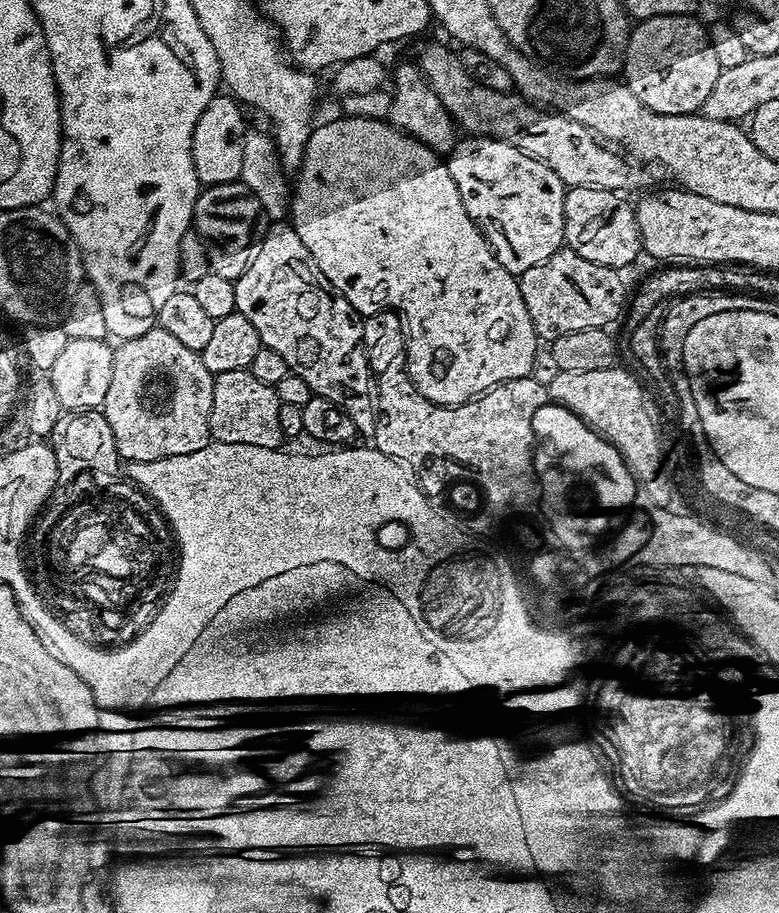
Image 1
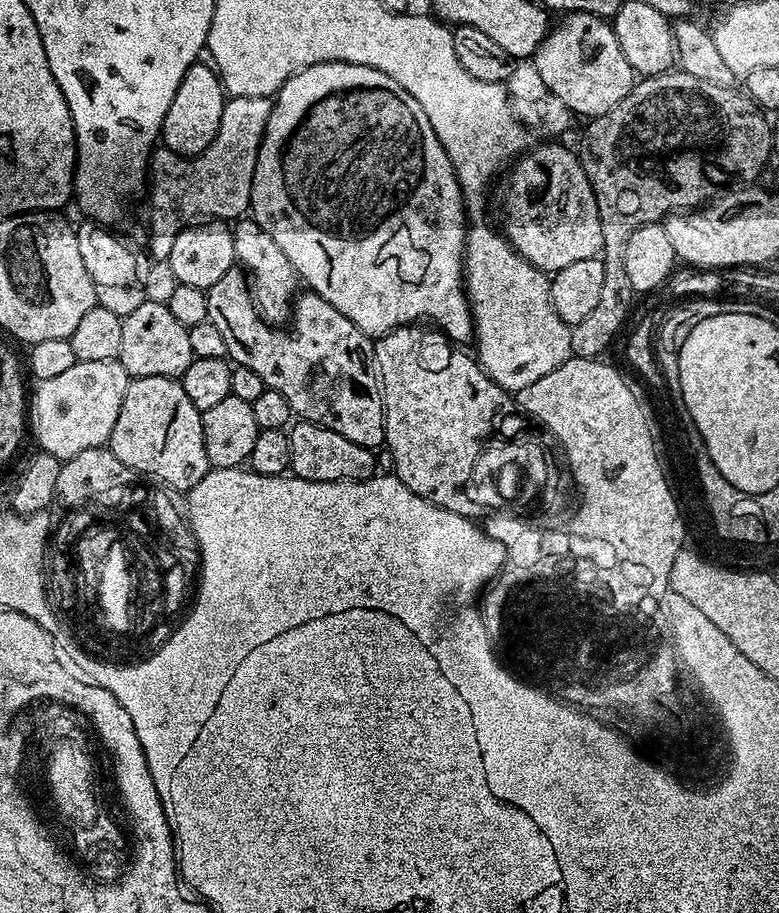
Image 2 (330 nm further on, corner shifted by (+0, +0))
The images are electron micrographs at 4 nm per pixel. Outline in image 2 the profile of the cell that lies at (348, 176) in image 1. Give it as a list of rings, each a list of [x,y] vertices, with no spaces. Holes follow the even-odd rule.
[[[331,60],[325,64],[315,64],[309,68],[303,68],[300,72],[296,72],[286,83],[280,87],[280,91],[274,97],[272,113],[266,122],[266,130],[264,137],[260,143],[258,150],[258,162],[254,170],[254,178],[252,179],[252,202],[250,205],[251,219],[262,226],[262,230],[266,230],[266,234],[270,234],[270,238],[274,238],[274,242],[278,242],[278,246],[282,250],[282,254],[286,254],[286,258],[290,258],[290,262],[294,266],[297,277],[301,281],[304,280],[311,291],[318,293],[326,302],[330,302],[330,306],[334,306],[334,310],[338,310],[338,314],[346,314],[346,318],[350,318],[350,322],[354,322],[354,326],[358,326],[358,330],[362,330],[367,336],[379,338],[384,336],[393,328],[411,325],[419,316],[429,316],[432,320],[437,320],[444,327],[444,332],[452,340],[457,340],[457,345],[464,346],[464,343],[471,341],[474,336],[474,321],[472,318],[472,306],[468,302],[468,294],[464,283],[464,245],[466,243],[466,223],[464,224],[464,208],[466,209],[466,197],[460,191],[460,183],[456,181],[456,172],[452,168],[450,158],[446,154],[446,150],[438,142],[438,138],[434,134],[434,130],[430,126],[430,118],[426,118],[426,110],[422,110],[422,106],[418,106],[418,98],[414,98],[414,94],[410,94],[398,82],[394,82],[394,78],[390,74],[382,74],[382,70],[374,70],[370,66],[358,66],[357,64],[347,64],[341,60]]]

